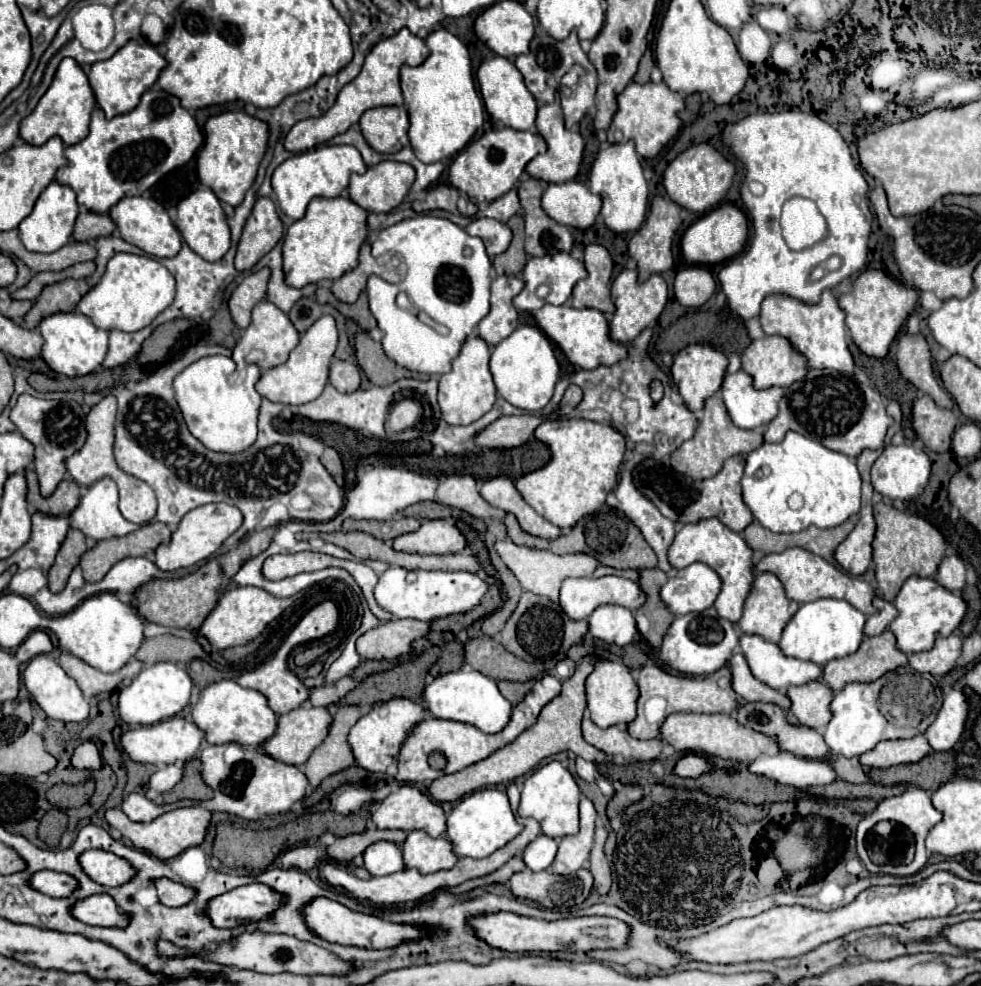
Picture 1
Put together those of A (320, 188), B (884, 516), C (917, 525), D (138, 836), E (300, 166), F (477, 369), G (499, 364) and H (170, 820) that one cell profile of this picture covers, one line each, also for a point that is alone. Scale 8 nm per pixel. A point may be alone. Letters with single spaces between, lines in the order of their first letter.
A E
B C
D H
F
G

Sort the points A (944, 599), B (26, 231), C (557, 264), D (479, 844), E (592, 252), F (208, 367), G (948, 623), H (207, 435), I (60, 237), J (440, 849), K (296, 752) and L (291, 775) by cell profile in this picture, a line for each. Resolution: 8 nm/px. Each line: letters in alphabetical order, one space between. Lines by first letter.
A G
B I
C
D
E
F H
J
K
L

